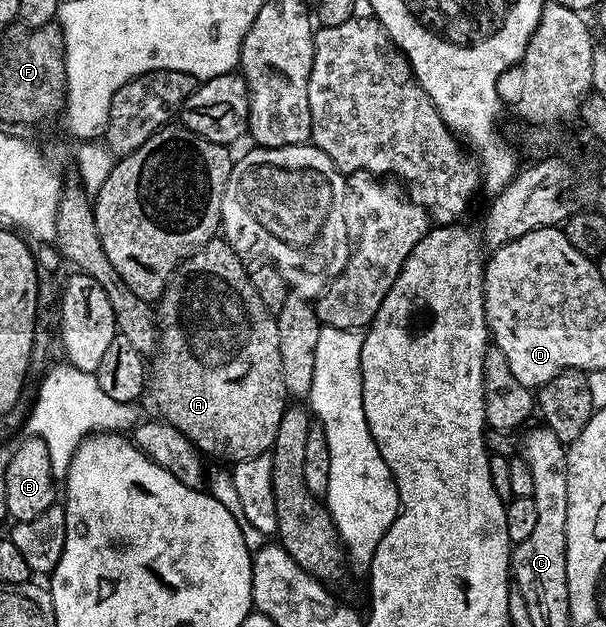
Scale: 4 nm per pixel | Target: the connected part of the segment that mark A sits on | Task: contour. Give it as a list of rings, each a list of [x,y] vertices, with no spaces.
[[[216,238],[210,240],[205,246],[201,246],[188,260],[184,260],[182,264],[179,265],[178,270],[175,271],[174,276],[171,277],[171,281],[167,283],[167,289],[163,291],[163,295],[159,297],[157,301],[157,319],[159,322],[159,346],[157,351],[154,353],[153,359],[155,361],[150,361],[149,364],[149,388],[155,391],[155,404],[159,407],[158,415],[162,419],[166,420],[167,423],[172,424],[177,430],[181,430],[183,435],[199,449],[200,453],[204,457],[210,458],[212,456],[215,460],[231,460],[232,465],[240,464],[243,460],[248,460],[249,458],[257,458],[263,452],[270,452],[273,442],[277,438],[277,426],[281,426],[281,414],[289,407],[289,397],[287,391],[285,390],[285,378],[281,378],[281,338],[279,337],[279,331],[277,330],[277,319],[265,306],[265,302],[261,302],[261,298],[257,298],[257,290],[253,290],[251,285],[251,278],[248,269],[245,267],[243,269],[244,261],[234,250],[228,246],[227,241],[222,238]]]

